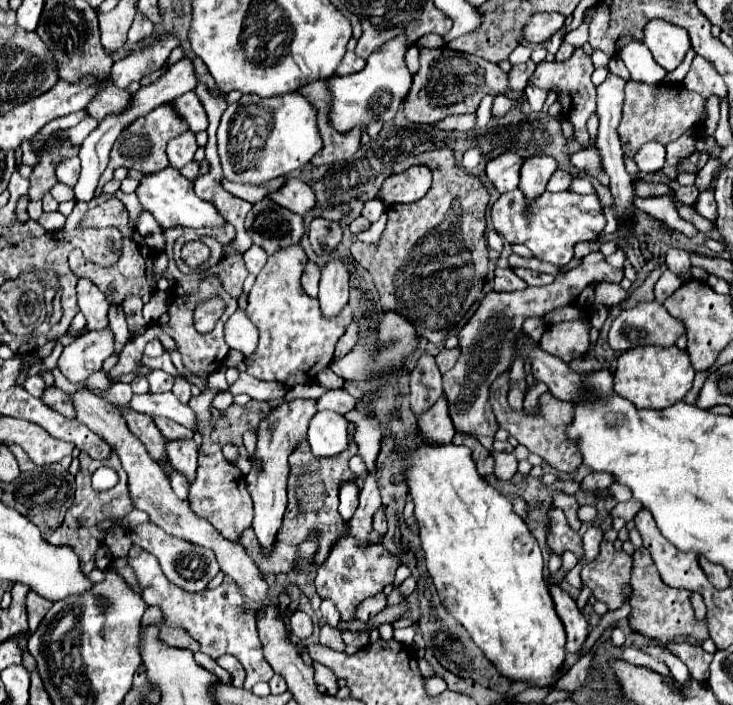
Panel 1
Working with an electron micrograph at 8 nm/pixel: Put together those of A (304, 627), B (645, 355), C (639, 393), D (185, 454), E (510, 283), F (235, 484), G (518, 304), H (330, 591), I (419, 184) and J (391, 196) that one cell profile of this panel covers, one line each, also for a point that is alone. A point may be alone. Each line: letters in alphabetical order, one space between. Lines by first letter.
A
B C
D
E
F
G
H
I J

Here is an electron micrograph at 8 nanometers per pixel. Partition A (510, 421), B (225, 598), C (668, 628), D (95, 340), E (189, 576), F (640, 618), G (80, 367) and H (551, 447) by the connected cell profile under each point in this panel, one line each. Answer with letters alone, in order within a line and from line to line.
A H
B
C F
D G
E

